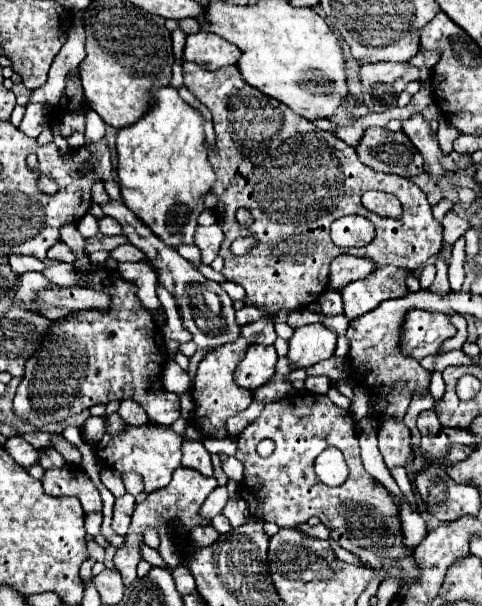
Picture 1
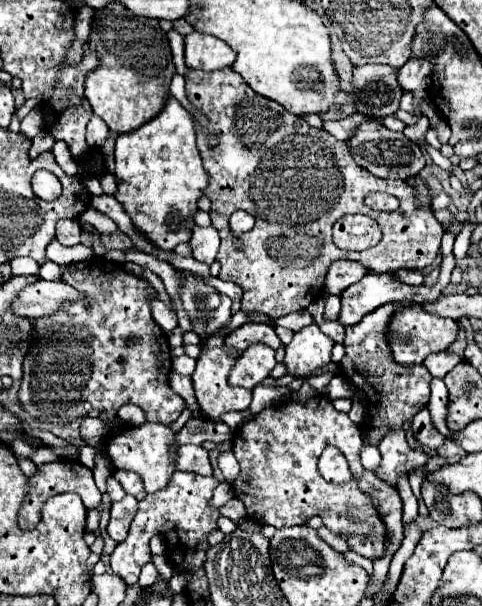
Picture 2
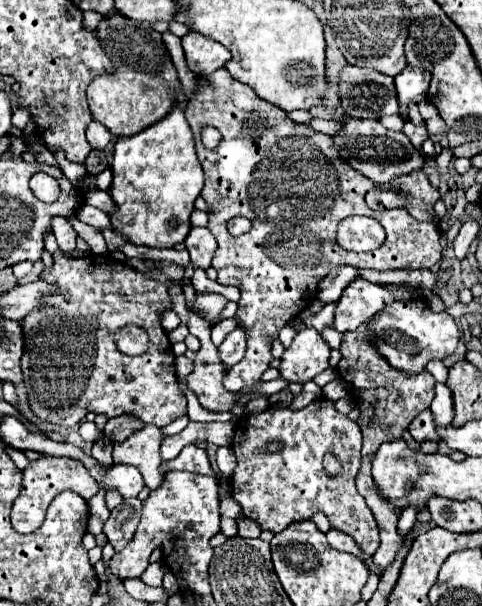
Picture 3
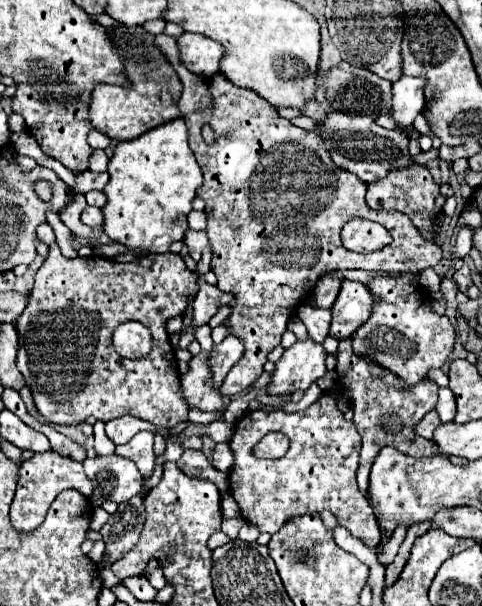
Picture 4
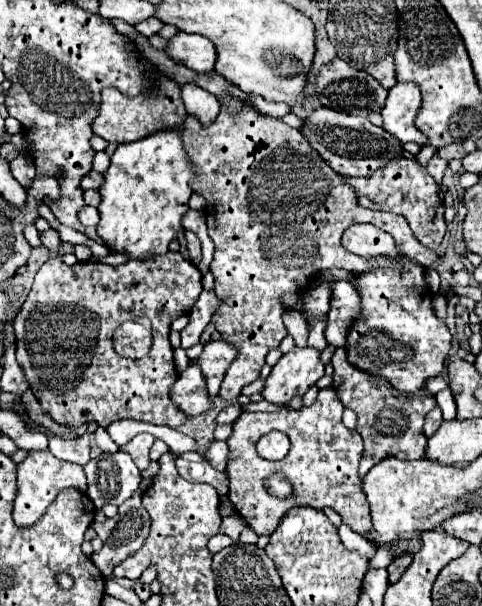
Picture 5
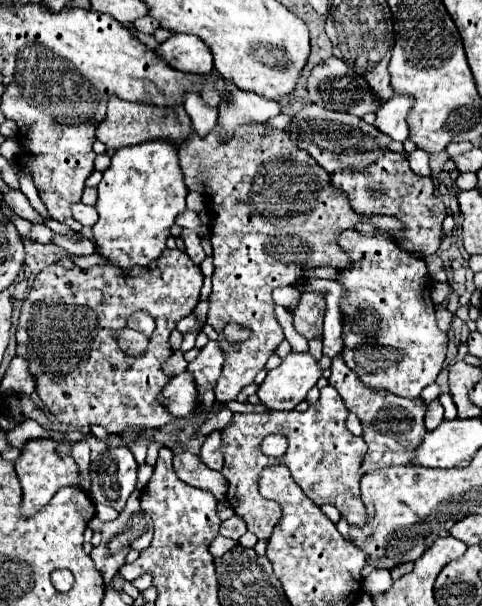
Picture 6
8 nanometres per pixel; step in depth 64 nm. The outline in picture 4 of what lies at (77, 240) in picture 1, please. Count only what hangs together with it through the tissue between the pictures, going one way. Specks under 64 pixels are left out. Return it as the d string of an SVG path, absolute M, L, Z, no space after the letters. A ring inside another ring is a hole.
M50 212L48 218L46 218L46 222L52 226L52 230L54 230L54 234L56 234L56 242L63 256L67 259L76 258L78 255L77 251L72 246L72 232L62 224L62 220L58 218L58 214L56 214L56 212Z

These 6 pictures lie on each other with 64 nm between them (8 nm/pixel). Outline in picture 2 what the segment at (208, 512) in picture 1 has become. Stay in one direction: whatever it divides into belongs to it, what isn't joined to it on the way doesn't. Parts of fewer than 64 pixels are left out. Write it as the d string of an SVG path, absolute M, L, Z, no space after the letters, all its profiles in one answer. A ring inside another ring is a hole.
M220 482L220 486L214 490L214 498L212 498L212 504L216 506L216 508L220 508L220 506L224 506L230 498L234 496L234 492L232 492L232 486L228 484L228 482Z

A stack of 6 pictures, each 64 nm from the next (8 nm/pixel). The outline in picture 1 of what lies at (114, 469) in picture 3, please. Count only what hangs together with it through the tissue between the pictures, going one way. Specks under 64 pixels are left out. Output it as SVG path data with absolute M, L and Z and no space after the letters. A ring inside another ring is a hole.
M128 472L128 474L122 474L122 482L126 486L126 492L132 494L132 496L138 496L140 492L144 492L144 484L142 484L142 476L136 474L136 472Z

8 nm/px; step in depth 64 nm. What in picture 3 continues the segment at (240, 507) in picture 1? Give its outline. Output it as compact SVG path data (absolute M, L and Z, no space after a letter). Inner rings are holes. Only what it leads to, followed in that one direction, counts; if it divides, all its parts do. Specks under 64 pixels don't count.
M230 496L220 500L220 512L222 512L222 516L228 516L228 518L240 518L242 516L240 504L234 498L230 498Z

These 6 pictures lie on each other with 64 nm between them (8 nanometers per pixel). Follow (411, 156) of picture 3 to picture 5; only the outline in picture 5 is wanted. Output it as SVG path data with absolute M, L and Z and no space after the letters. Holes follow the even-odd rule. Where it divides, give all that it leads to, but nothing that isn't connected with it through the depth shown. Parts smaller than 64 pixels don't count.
M316 108L312 116L304 120L300 132L320 154L320 158L324 158L324 162L328 162L328 166L332 166L332 170L342 176L370 176L372 172L384 168L390 160L402 158L402 144L384 128L374 126L368 118L340 114L332 108Z

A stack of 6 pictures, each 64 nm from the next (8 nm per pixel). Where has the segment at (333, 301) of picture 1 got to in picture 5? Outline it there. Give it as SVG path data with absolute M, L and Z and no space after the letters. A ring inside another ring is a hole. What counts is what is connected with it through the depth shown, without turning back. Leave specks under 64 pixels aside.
M326 318L324 320L312 320L310 324L310 338L308 338L308 346L316 348L318 352L322 352L326 348L326 338L324 338L324 326L326 326Z

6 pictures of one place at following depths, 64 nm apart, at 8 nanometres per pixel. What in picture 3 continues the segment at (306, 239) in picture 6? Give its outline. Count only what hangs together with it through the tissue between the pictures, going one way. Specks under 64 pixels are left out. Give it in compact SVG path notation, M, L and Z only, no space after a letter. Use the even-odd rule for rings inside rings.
M220 68L220 70L216 70L214 74L208 74L208 76L200 76L200 78L198 78L198 92L190 98L190 104L188 104L188 108L186 108L184 114L186 114L186 120L188 120L190 128L192 128L194 142L196 142L196 154L198 154L198 160L200 160L200 164L202 164L202 168L204 168L204 176L206 176L206 186L202 188L200 196L202 196L202 198L206 200L206 204L208 204L208 218L210 218L208 230L214 234L214 238L216 238L216 242L218 242L216 254L214 254L214 258L212 258L212 266L214 266L216 272L218 272L218 282L220 282L220 284L224 284L224 286L236 286L236 288L240 290L238 312L236 312L234 318L238 320L238 326L246 330L246 340L248 340L246 356L244 356L236 366L232 366L232 368L226 372L226 376L224 376L224 388L228 388L228 392L248 392L250 386L258 384L260 376L264 374L264 370L268 368L268 364L270 364L270 360L272 360L272 354L270 354L272 340L278 338L280 328L286 326L290 318L298 316L298 314L310 304L310 300L312 300L312 298L316 296L316 292L318 292L318 282L320 282L332 268L336 268L336 266L354 266L354 268L374 268L374 270L392 270L392 268L418 270L418 268L432 268L434 264L440 262L440 258L442 258L442 246L440 246L440 230L438 230L436 224L432 224L432 222L418 222L418 220L412 218L404 208L386 210L386 212L374 212L374 210L370 210L370 208L366 206L366 202L364 202L364 196L366 196L366 192L368 192L372 186L376 186L376 184L370 182L368 178L364 178L360 172L356 172L354 168L350 168L346 162L342 162L342 160L338 158L338 148L334 146L332 136L322 134L322 132L316 132L316 130L312 130L312 128L306 126L306 124L296 124L296 122L292 122L292 120L286 116L284 110L280 110L278 106L274 106L274 104L262 100L250 86L236 82L236 80L228 74L226 68ZM204 126L214 126L214 128L222 134L222 140L220 140L220 144L218 144L214 150L206 150L204 144L202 144L202 140L200 140L200 130L202 130ZM354 214L362 214L362 216L376 218L376 220L384 226L384 230L386 230L386 242L384 242L384 246L380 246L380 248L374 250L374 252L362 252L362 254L346 252L346 250L342 250L342 248L338 246L338 242L336 242L338 222L344 220L344 218L348 218L348 216L354 216ZM234 216L244 216L244 218L248 218L248 220L252 222L252 230L246 232L246 234L242 234L242 236L238 236L238 238L232 236L232 234L228 232L226 224L228 224L228 220L232 220Z

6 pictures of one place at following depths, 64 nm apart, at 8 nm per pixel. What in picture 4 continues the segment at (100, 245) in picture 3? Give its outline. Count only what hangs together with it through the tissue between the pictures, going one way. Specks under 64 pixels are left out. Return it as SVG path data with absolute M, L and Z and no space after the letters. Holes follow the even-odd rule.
M70 190L70 192L72 192L72 202L68 202L68 206L58 212L60 220L62 220L74 234L80 234L80 236L84 236L84 238L94 238L92 228L80 222L80 214L82 214L82 210L86 208L84 194L78 194L78 192L74 192L74 190Z

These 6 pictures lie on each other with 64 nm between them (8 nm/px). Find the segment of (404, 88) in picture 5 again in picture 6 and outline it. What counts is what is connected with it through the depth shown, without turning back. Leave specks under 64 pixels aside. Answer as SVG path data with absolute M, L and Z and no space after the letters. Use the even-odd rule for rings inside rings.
M398 96L388 100L386 104L380 106L376 112L376 122L374 126L382 130L382 134L388 134L392 140L404 142L408 140L408 126L406 126L406 114L412 108L414 100L408 96Z

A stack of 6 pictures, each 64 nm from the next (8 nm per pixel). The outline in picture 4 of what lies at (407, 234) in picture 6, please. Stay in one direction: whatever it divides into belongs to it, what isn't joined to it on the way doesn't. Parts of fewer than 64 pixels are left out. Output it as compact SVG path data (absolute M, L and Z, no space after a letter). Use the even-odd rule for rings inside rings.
M410 164L410 166L392 170L392 174L388 174L386 178L370 182L366 188L366 204L374 210L382 208L382 210L398 210L408 214L412 224L420 226L420 234L424 234L424 238L430 238L430 240L434 238L436 242L442 228L442 214L440 210L436 210L436 204L434 204L438 194L440 194L440 188L432 180L428 168L420 164Z

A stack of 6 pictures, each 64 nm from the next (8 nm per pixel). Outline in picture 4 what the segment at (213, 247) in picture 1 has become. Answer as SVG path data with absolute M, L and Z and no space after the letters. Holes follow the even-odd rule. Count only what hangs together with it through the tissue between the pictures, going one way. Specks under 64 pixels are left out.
M186 230L186 236L184 236L184 242L188 246L188 252L192 256L192 260L200 260L200 254L202 254L202 248L208 246L208 236L206 232L196 232L196 230Z

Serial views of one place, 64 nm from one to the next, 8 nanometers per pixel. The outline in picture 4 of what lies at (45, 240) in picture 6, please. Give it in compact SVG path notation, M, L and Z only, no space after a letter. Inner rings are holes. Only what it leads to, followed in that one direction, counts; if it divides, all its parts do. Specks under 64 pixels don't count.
M56 242L50 244L48 258L36 272L36 284L30 292L28 306L16 320L18 330L18 358L16 364L26 380L26 386L32 390L38 412L52 424L80 424L88 416L94 416L100 422L108 422L130 414L140 420L148 420L156 426L176 426L188 420L188 406L180 396L180 374L176 368L174 348L168 342L166 322L170 316L180 316L188 308L188 302L198 292L198 276L188 270L180 254L154 254L142 256L138 262L118 264L108 258L74 258L66 260L60 254ZM136 320L150 328L154 346L150 356L140 360L128 360L114 352L112 332L118 324Z

